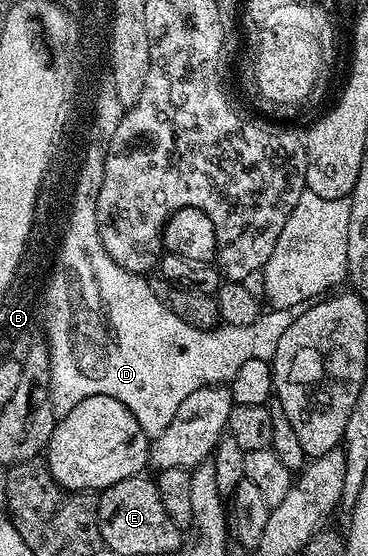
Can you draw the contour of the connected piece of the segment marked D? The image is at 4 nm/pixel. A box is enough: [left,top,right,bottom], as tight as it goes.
[47,202,295,438]

